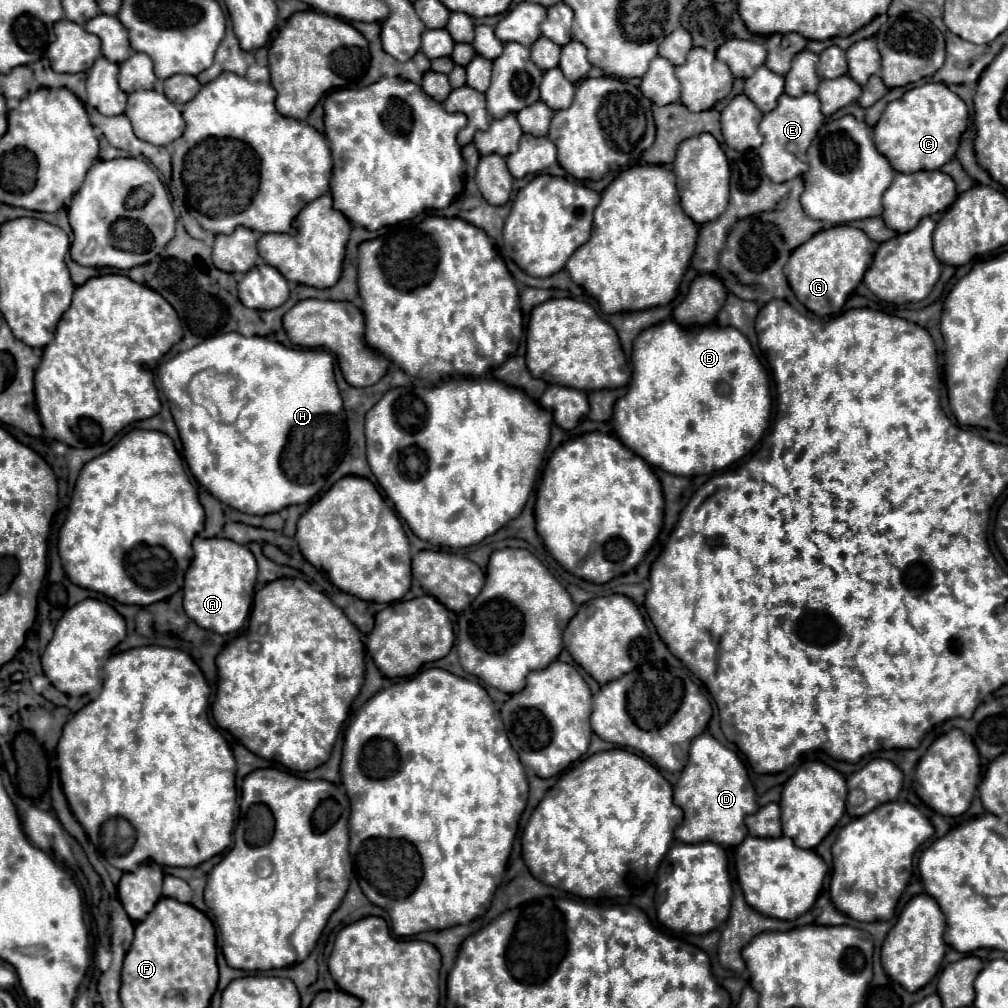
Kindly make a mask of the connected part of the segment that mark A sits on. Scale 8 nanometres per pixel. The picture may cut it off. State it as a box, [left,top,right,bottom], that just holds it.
[183,538,257,634]

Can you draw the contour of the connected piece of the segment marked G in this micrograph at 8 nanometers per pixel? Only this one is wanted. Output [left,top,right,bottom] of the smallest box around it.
[785,224,877,316]

